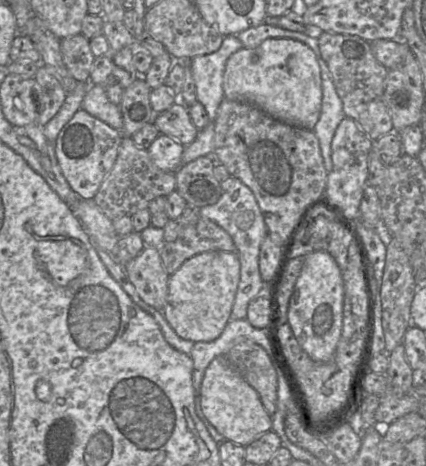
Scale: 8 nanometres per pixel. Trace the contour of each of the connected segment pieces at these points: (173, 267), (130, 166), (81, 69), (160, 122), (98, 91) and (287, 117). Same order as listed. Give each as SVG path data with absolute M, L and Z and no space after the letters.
M206 218L185 226L176 240L159 246L161 261L168 275L176 272L189 258L207 251L236 252L236 247L223 228Z
M123 137L118 147L115 163L102 181L93 200L101 211L111 220L132 216L148 207L150 201L158 196L167 196L176 188L175 172L159 169L151 160L147 149L138 147L132 137Z
M82 33L61 40L63 62L78 82L89 81L91 66L95 56L90 49L90 40Z
M178 99L169 109L155 114L153 123L160 134L170 136L184 146L193 142L199 131L192 123L188 107Z
M104 85L90 86L83 98L81 109L118 131L123 127L120 106L109 101Z
M269 38L256 48L242 47L232 54L226 62L223 92L228 100L250 103L276 120L307 130L314 129L321 113L321 72L315 53L306 44L293 39Z

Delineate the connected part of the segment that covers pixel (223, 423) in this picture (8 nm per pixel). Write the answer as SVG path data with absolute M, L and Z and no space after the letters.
M224 355L216 356L204 372L201 409L218 433L237 445L246 447L272 430L271 415L265 410L257 392Z

